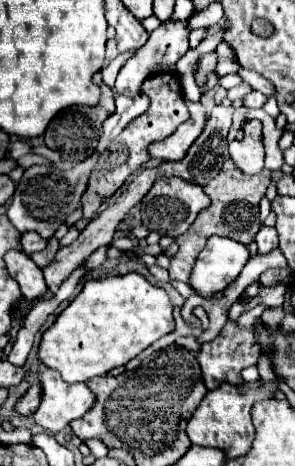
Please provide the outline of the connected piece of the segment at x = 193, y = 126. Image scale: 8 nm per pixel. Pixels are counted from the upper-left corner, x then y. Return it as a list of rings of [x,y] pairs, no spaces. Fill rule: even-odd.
[[[185,99],[187,109],[189,109],[189,119],[179,125],[179,129],[169,137],[159,143],[151,143],[151,157],[159,161],[179,161],[185,157],[193,141],[201,135],[205,123],[207,123],[207,113],[205,107],[199,103],[193,103]]]

